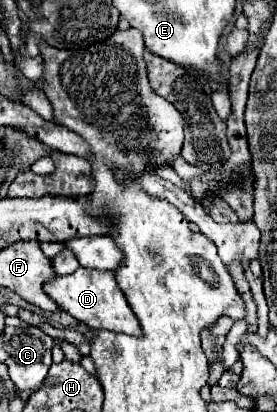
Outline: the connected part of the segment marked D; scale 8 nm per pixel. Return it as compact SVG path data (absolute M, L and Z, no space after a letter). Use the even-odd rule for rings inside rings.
M78 268L72 274L66 276L54 276L44 284L44 292L70 316L74 316L78 322L84 322L92 328L106 328L112 332L124 332L124 334L140 334L140 324L130 310L124 292L120 292L114 272L94 270L94 268Z

